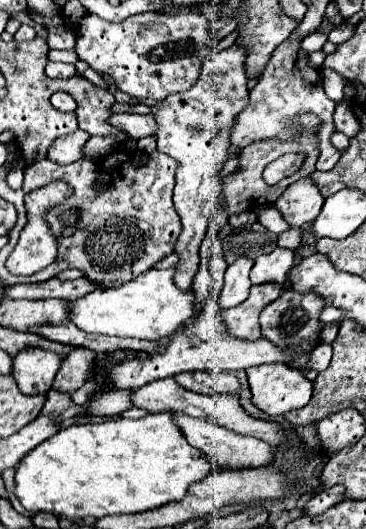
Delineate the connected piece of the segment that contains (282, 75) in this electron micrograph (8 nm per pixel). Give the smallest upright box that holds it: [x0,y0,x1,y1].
[228,37,340,171]

